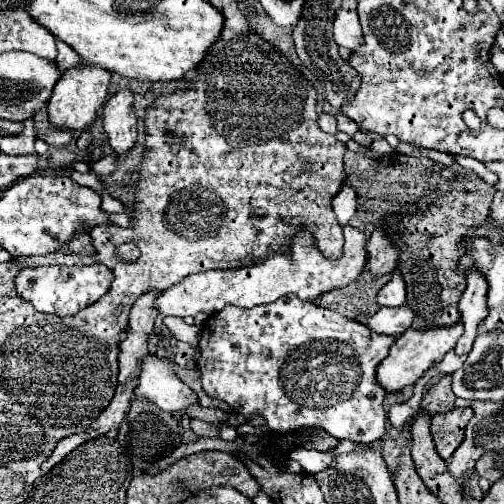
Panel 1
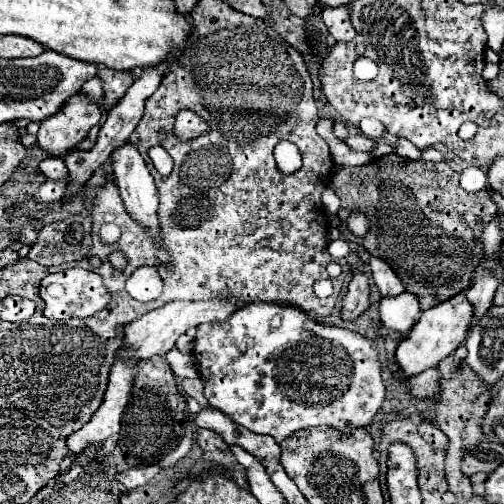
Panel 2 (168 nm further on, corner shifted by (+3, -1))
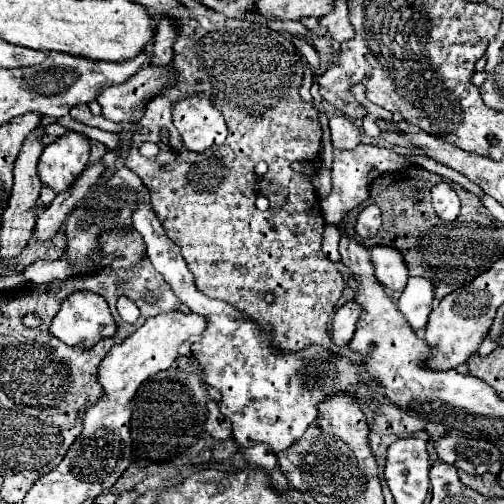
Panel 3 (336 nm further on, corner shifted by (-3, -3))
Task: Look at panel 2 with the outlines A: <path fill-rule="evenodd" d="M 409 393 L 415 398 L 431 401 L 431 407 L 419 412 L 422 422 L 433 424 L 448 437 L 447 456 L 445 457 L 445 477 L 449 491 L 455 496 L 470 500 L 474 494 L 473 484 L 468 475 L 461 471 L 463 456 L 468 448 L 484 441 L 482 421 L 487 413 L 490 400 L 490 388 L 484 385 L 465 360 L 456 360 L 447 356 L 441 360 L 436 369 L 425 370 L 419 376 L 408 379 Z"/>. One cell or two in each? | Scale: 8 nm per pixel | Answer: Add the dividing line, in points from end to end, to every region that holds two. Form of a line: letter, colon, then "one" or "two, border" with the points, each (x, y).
A: two, border (435, 369), (439, 372), (436, 385), (437, 391), (430, 399)

